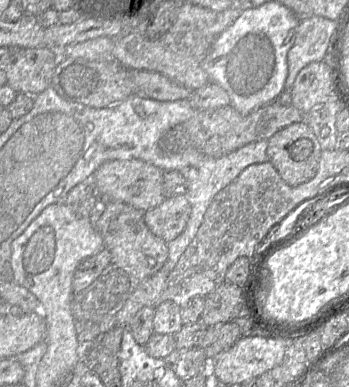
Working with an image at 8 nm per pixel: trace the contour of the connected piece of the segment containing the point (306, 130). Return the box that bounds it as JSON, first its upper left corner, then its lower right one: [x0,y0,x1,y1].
[268,121,321,186]

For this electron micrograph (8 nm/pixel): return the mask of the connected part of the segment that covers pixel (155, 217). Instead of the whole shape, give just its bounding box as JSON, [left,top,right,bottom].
[144,195,191,243]

